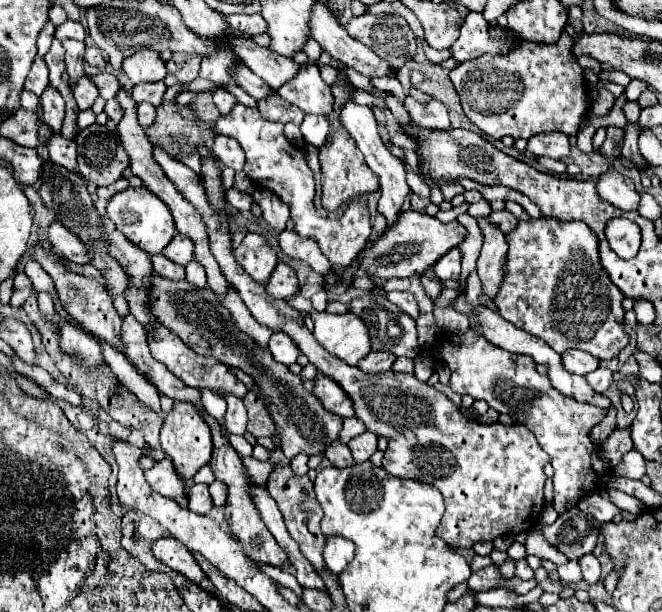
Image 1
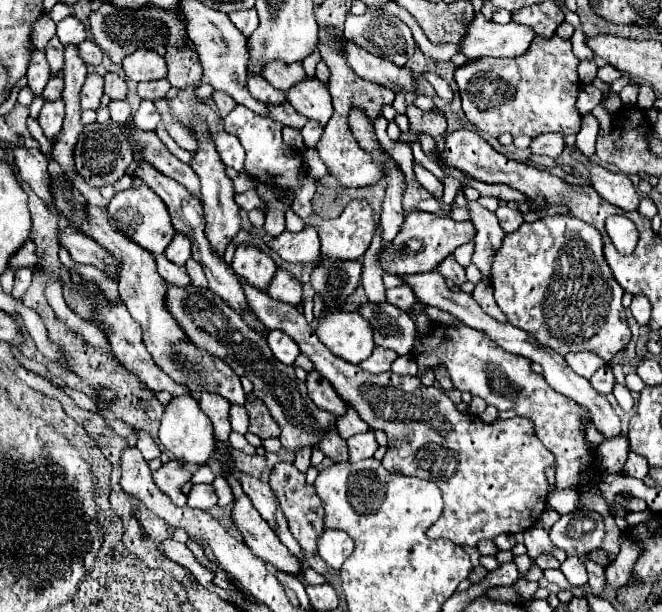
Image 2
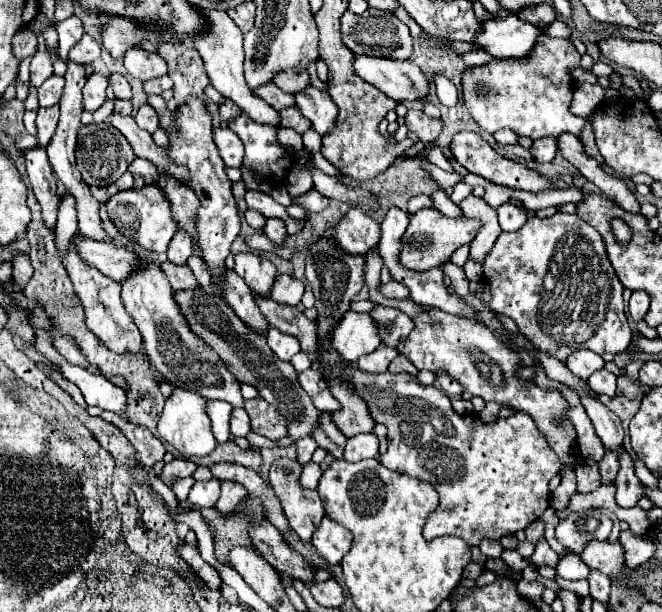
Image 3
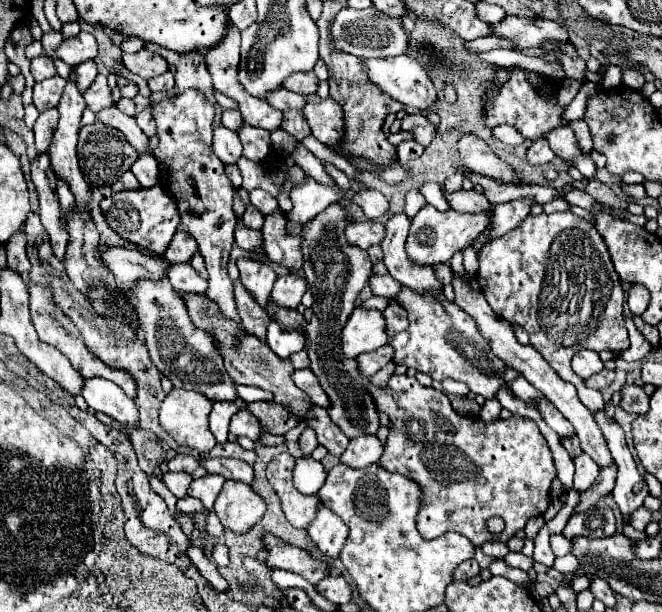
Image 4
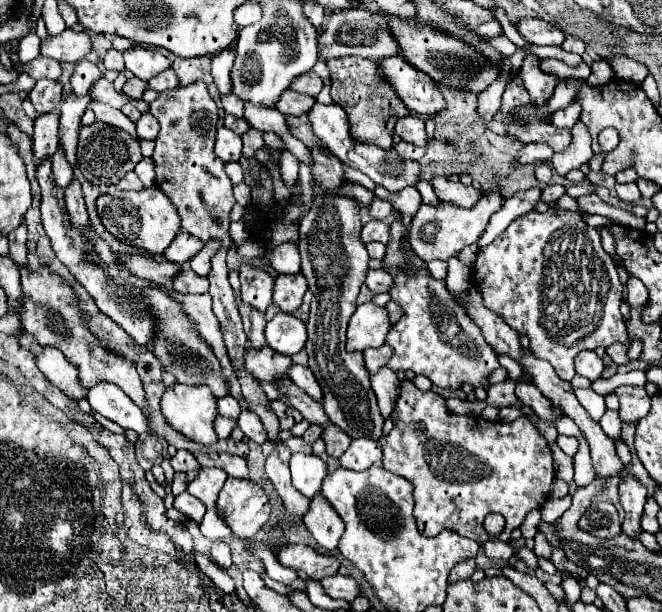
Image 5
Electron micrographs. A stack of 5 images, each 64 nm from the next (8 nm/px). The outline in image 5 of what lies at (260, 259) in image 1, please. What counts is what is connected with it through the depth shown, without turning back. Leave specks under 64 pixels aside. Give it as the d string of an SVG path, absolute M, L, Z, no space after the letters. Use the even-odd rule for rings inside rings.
M242 264L240 266L240 282L242 282L240 292L242 292L244 302L258 308L260 312L266 312L266 308L272 302L274 276L260 266Z

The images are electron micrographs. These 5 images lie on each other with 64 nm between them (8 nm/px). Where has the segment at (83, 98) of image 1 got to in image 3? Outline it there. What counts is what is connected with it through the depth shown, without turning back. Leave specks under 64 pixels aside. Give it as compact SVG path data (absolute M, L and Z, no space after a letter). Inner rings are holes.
M92 74L84 86L84 110L96 112L106 100L108 80L102 74Z

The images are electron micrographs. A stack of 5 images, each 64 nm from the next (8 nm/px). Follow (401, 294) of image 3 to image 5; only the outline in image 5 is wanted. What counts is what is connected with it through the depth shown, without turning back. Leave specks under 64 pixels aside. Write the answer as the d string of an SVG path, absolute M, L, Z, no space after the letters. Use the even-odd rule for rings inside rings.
M368 270L366 286L368 286L374 294L390 292L390 288L392 288L392 276L388 276L388 272L384 272L384 270Z

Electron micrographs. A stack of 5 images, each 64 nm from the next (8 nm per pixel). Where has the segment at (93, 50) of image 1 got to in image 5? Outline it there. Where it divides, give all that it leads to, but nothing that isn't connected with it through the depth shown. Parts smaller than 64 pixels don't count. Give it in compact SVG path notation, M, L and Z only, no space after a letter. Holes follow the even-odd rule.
M66 28L62 34L48 38L40 46L42 56L50 56L58 62L74 62L78 64L92 52L92 40L86 32L72 32Z

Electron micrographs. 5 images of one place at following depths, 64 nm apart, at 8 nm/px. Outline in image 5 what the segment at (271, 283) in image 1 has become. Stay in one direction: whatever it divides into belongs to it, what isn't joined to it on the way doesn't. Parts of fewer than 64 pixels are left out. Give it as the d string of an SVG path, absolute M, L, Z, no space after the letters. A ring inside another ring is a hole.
M302 274L278 276L274 284L274 304L282 308L282 312L296 312L302 304L302 296L308 290L308 282Z

